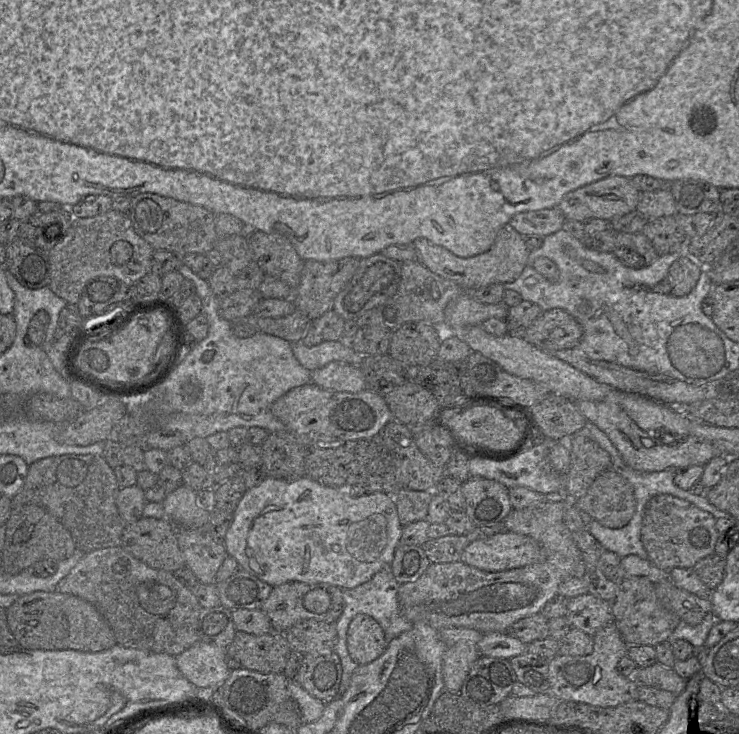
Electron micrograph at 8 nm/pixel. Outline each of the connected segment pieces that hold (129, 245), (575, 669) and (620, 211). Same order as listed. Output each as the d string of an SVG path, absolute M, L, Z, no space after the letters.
M111 209L92 217L73 218L64 239L48 252L51 268L49 287L67 304L75 305L86 284L98 276L112 276L129 285L135 285L152 271L154 252L154 248L135 231L129 216L119 211Z
M614 621L604 625L601 627L593 636L593 650L589 655L586 656L567 656L567 655L561 655L557 654L555 657L553 657L551 660L548 662L548 667L549 667L549 693L551 693L554 697L561 701L574 701L576 703L585 703L588 705L592 706L598 706L598 707L616 707L620 704L627 703L630 701L639 701L637 700L637 686L639 685L632 677L625 677L621 675L617 669L617 663L619 660L626 655L626 650L627 650L627 644L624 642L619 630L617 629Z
M609 176L568 192L557 208L566 220L577 220L583 223L589 219L600 218L610 222L614 218L636 210L640 193L631 178Z

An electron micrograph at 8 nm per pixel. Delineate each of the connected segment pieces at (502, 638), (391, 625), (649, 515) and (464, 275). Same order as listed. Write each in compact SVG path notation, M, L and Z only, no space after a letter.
M507 632L484 633L478 644L481 655L511 659L526 652L527 645Z
M390 567L383 568L369 581L356 588L343 590L344 610L336 622L337 642L334 647L334 652L340 658L342 669L345 665L345 651L347 651L350 665L352 666L353 663L356 663L347 649L347 632L352 619L357 614L366 614L374 618L382 627L388 642L412 628L413 623L408 621L402 614L398 600L398 590L399 583L394 578Z
M669 494L653 496L646 504L641 540L647 559L663 571L694 568L703 558L715 553L718 539L716 518L690 502Z
M509 224L499 230L489 250L471 257L459 257L443 246L433 244L425 238L418 238L413 244L417 251L417 260L420 263L442 278L459 284L468 292L493 283L506 284L514 281L527 265L530 253L524 236Z

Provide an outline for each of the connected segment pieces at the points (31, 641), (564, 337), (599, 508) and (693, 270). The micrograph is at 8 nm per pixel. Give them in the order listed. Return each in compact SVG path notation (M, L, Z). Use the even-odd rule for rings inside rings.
M36 591L20 596L6 612L9 629L23 648L94 653L117 643L102 613L91 603L72 594Z
M560 308L543 311L522 332L526 341L548 353L576 348L582 336L579 322Z
M612 469L601 473L575 505L601 525L617 529L625 526L636 508L632 485Z
M682 253L660 281L660 293L675 297L687 295L697 284L703 268L689 254Z

